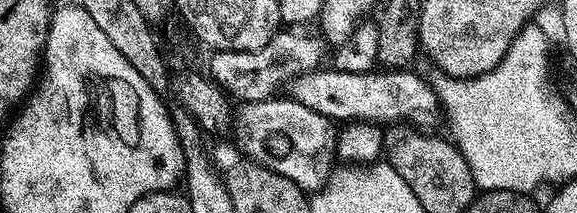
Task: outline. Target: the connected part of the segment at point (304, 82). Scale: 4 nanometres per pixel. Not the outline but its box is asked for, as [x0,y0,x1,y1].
[287,69,438,125]

